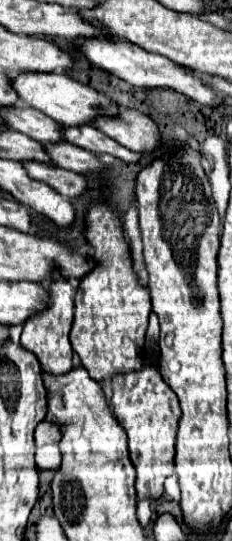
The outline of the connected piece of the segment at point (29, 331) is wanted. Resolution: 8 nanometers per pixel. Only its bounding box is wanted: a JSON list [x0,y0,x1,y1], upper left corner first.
[21,274,73,376]

